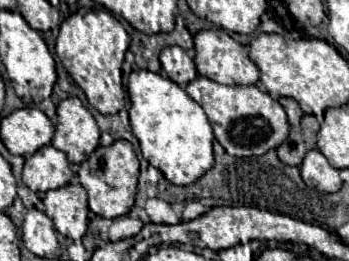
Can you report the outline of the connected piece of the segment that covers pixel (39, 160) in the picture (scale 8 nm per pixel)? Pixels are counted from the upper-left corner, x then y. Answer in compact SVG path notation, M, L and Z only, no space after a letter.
M53 145L41 147L37 153L25 159L23 167L23 183L31 191L49 191L59 189L69 183L73 177L73 171L69 167L67 155Z

